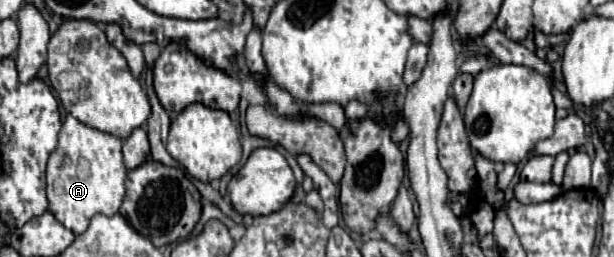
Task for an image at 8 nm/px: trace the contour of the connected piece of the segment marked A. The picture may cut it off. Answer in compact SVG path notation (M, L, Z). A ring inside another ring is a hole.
M67 115L59 131L59 145L49 155L49 163L47 163L47 199L49 199L49 211L55 215L55 219L67 229L71 229L75 235L85 233L93 215L99 215L99 213L115 215L119 211L125 197L125 177L127 177L127 169L123 165L121 139L103 131L91 129L79 123L75 117Z

